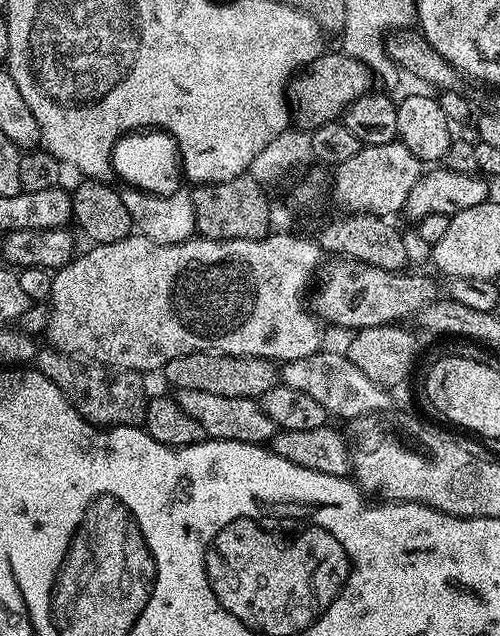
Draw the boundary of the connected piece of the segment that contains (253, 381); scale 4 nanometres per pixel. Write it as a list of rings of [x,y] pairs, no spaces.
[[[195,351],[174,357],[162,368],[162,376],[176,391],[198,389],[202,393],[218,393],[218,397],[242,397],[259,400],[278,385],[278,367],[273,360],[249,355],[218,355],[210,351]]]

